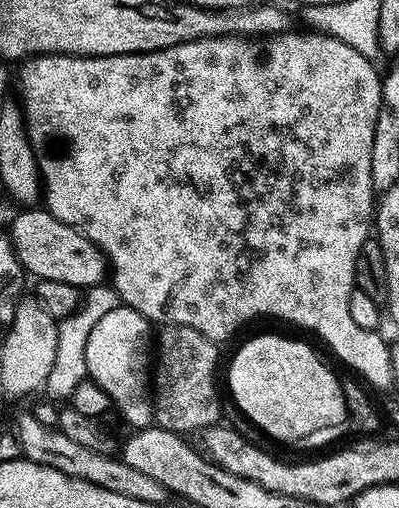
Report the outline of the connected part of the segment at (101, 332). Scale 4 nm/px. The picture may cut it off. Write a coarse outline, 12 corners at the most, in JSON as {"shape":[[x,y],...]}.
{"shape":[[119,304],[88,335],[88,377],[153,426],[151,322]]}

